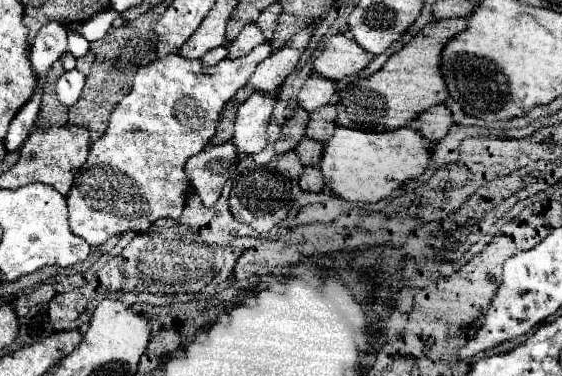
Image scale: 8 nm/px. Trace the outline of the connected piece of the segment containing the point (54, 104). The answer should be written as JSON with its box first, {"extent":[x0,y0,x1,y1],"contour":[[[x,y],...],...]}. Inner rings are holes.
{"extent":[38,62,68,128],"contour":[[[54,62],[44,84],[44,94],[42,94],[42,104],[40,104],[40,114],[38,114],[38,128],[44,128],[48,124],[66,124],[68,118],[68,108],[58,102],[56,98],[56,80],[64,74],[62,62]]]}

